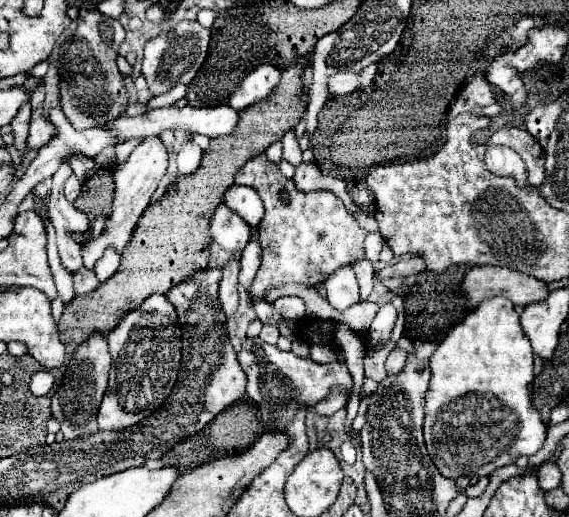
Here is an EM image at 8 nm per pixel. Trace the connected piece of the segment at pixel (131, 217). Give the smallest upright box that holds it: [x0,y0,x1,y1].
[83,136,167,268]

